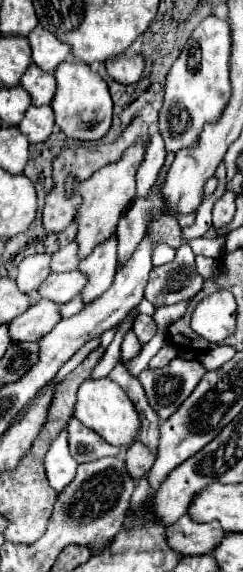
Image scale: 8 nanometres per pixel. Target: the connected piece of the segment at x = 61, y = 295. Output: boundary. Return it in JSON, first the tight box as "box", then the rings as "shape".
{"box":[40,270,88,304],"shape":[[[78,270],[62,272],[62,274],[54,272],[40,286],[40,294],[42,294],[42,298],[64,304],[64,302],[70,302],[76,294],[80,294],[86,284],[88,284],[88,280],[86,280],[84,272],[78,272]]]}

